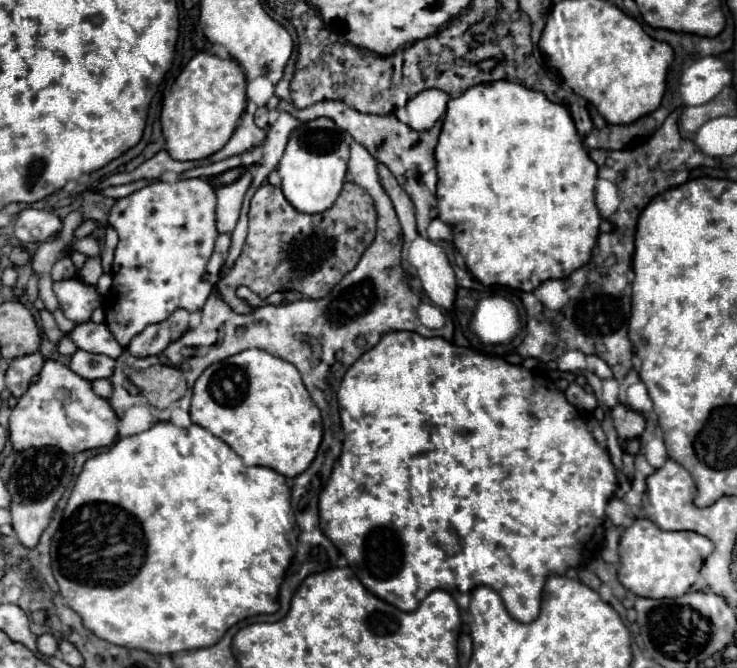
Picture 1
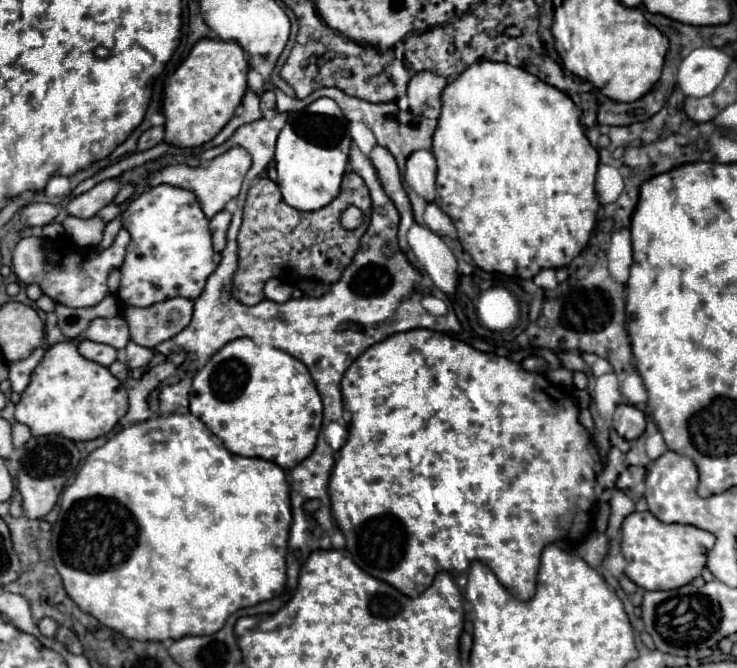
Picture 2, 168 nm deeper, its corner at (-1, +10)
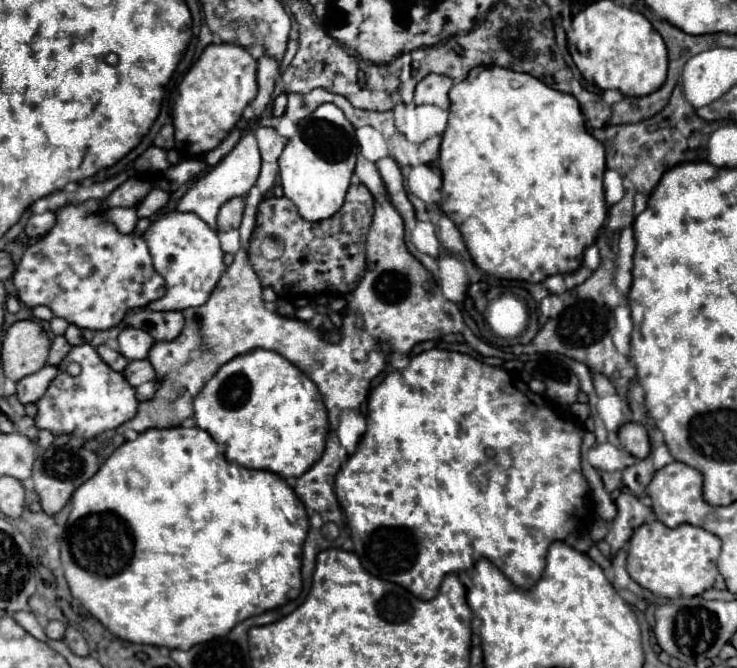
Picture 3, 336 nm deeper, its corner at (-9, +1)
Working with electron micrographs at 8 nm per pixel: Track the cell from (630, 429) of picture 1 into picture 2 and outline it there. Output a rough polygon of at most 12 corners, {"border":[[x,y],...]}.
{"border":[[617,405],[613,427],[623,439],[645,431],[645,415],[635,405]]}

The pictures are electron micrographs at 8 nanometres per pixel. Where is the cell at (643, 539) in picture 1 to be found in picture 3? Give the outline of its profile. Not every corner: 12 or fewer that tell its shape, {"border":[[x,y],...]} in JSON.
{"border":[[643,524],[627,572],[665,598],[713,588],[720,539]]}

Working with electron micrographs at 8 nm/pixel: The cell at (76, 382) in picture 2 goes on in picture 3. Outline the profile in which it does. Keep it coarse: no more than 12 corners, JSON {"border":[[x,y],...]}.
{"border":[[73,346],[37,402],[37,428],[91,440],[137,414],[135,388]]}

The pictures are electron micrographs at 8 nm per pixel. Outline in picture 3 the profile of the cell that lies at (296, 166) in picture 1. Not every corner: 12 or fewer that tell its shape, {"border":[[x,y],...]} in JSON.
{"border":[[333,104],[279,158],[285,196],[309,222],[343,206],[359,146]]}

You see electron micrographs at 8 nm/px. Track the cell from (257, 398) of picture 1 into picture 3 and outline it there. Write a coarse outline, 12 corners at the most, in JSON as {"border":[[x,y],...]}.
{"border":[[261,348],[217,370],[197,428],[229,462],[297,478],[321,458],[323,398]]}

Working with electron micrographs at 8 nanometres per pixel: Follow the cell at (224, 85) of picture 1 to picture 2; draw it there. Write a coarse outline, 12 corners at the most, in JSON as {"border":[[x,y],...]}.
{"border":[[197,41],[165,87],[165,143],[199,147],[247,91],[245,51]]}

